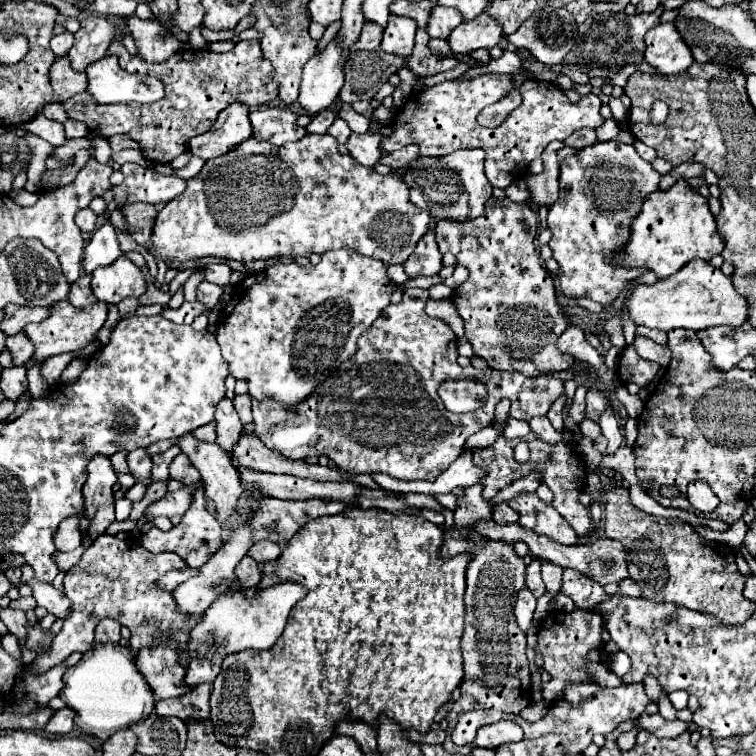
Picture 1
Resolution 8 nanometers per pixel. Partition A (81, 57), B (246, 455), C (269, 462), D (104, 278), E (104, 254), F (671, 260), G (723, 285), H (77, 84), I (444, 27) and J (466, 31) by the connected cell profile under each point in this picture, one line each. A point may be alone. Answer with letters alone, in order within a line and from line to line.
A
B C
D
E
F
G
H
I
J

